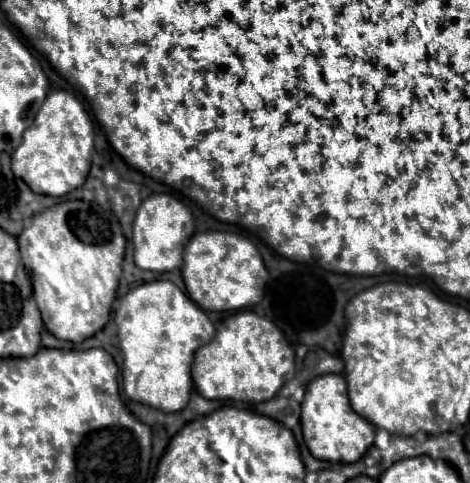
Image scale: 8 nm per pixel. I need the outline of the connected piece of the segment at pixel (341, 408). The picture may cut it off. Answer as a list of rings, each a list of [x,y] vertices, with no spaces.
[[[322,374],[316,376],[306,390],[306,398],[302,402],[302,432],[304,442],[314,458],[328,462],[356,462],[372,446],[376,428],[352,410],[344,376]]]

